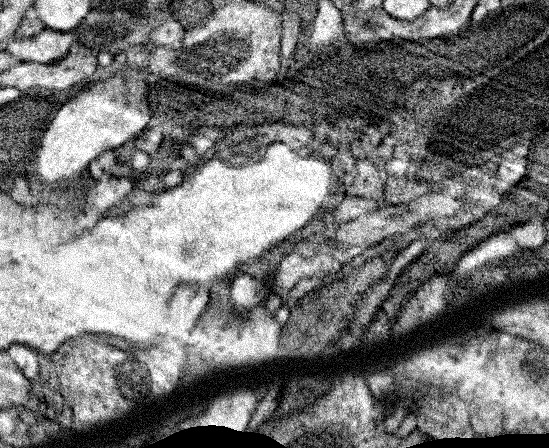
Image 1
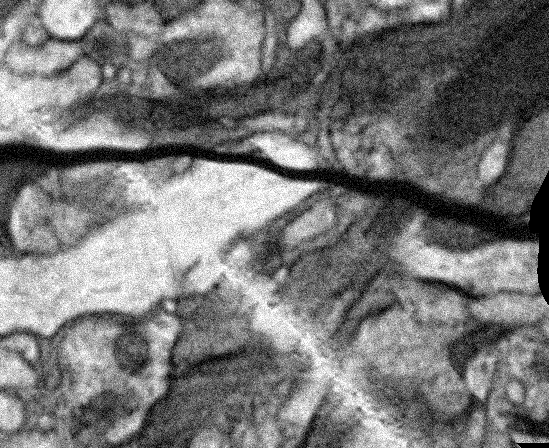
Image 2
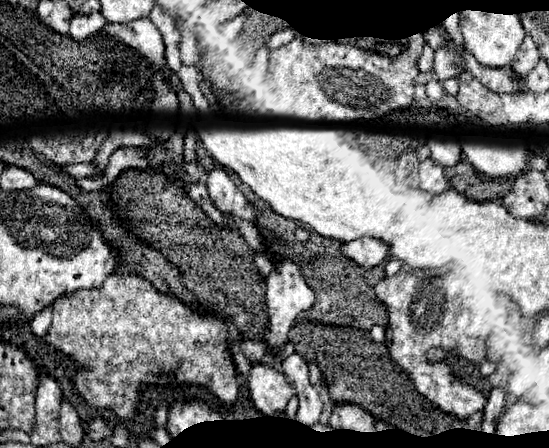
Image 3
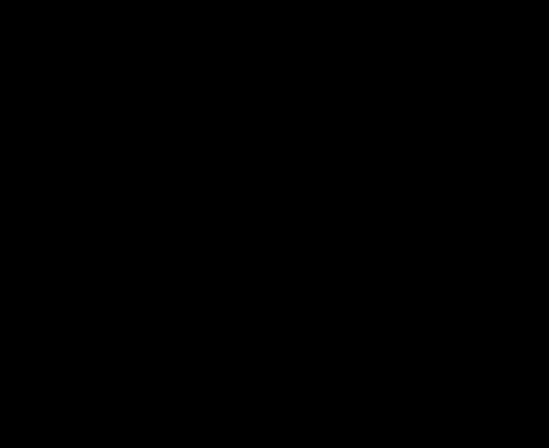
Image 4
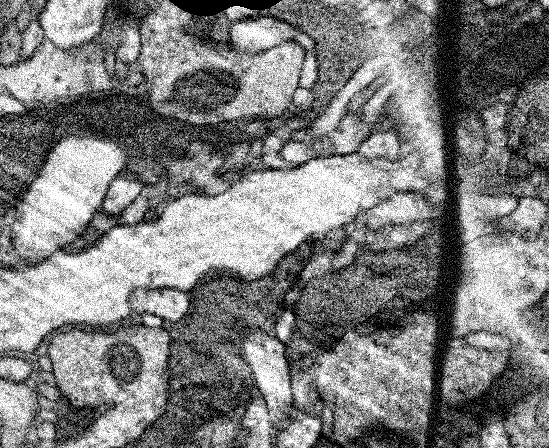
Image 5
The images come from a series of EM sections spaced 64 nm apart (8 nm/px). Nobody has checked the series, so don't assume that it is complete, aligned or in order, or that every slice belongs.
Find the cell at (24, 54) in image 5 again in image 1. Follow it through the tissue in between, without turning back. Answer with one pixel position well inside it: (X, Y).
(32, 24)

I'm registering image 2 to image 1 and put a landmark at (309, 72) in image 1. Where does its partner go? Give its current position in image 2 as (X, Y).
(291, 68)

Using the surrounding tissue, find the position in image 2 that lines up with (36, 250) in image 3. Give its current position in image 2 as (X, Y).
(485, 242)

